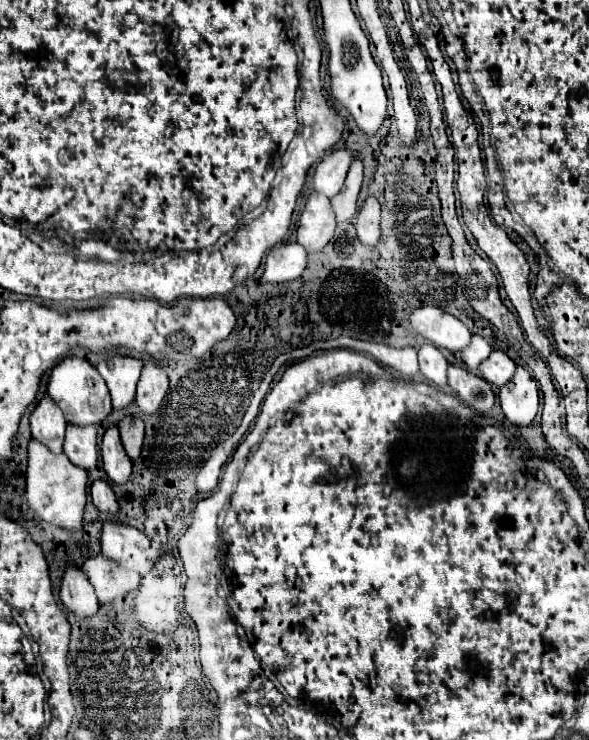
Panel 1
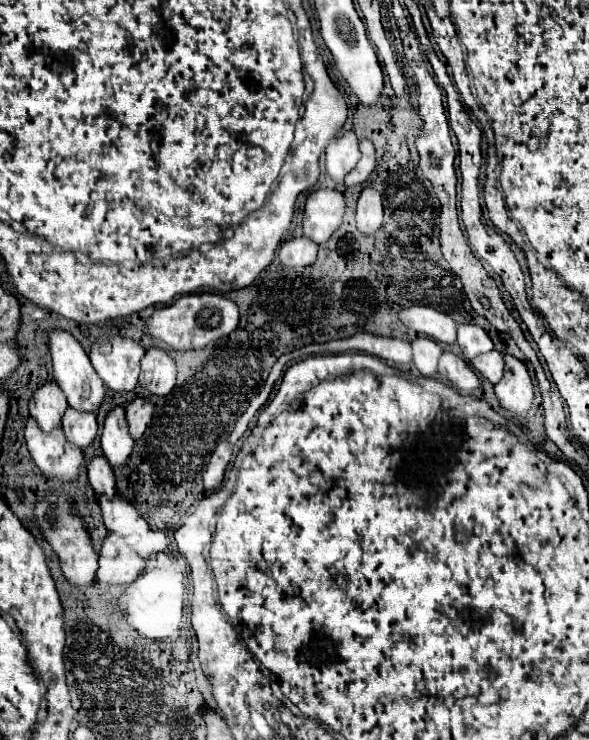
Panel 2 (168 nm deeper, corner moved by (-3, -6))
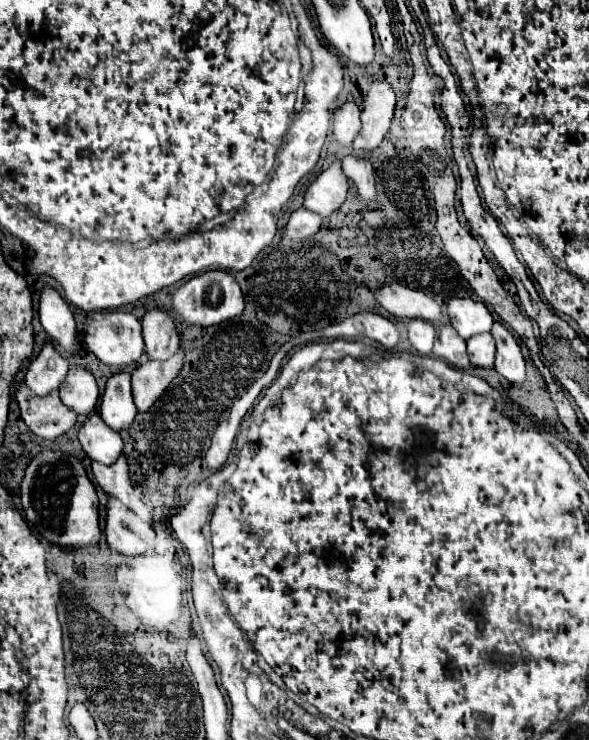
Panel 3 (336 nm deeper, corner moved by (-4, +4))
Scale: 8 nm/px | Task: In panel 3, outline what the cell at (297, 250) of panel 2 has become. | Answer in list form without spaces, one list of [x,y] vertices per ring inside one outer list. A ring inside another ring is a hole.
[[[301,206],[291,214],[285,230],[291,238],[307,238],[307,236],[313,236],[321,228],[321,224],[323,224],[321,216]]]

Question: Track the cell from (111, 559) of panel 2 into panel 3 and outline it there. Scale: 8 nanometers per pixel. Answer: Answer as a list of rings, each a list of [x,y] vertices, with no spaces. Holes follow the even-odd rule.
[[[109,498],[105,516],[107,544],[127,556],[145,554],[153,544],[153,528],[141,520],[133,510],[125,508],[119,500]]]

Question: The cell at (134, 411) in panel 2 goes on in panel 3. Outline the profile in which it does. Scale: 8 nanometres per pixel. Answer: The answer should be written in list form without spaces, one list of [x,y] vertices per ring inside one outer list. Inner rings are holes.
[[[179,348],[177,356],[173,356],[173,358],[165,360],[165,362],[147,360],[131,372],[133,398],[135,398],[135,406],[139,412],[145,412],[155,404],[155,400],[173,382],[177,372],[181,372],[183,362],[185,362],[185,354]]]

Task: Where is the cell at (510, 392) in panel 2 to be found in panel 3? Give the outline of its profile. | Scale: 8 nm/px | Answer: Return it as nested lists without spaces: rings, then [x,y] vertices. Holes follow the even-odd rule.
[[[499,322],[491,328],[497,352],[495,352],[495,370],[509,382],[521,384],[525,380],[525,358],[515,336]]]

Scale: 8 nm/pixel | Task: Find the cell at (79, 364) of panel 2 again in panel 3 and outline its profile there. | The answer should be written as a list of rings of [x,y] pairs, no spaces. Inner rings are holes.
[[[45,286],[41,290],[41,300],[39,300],[39,318],[43,328],[47,330],[49,338],[69,356],[75,358],[75,318],[67,306],[67,302],[59,296],[57,290]]]

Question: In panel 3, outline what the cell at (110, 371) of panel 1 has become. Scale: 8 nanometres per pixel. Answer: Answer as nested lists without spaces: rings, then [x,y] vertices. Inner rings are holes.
[[[120,310],[99,311],[89,313],[83,334],[87,350],[91,350],[101,362],[111,366],[129,366],[135,364],[143,354],[143,336],[141,336],[141,322],[131,313]]]

